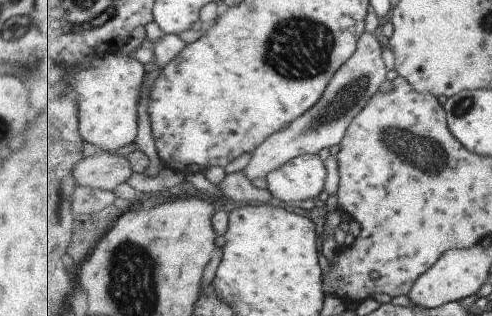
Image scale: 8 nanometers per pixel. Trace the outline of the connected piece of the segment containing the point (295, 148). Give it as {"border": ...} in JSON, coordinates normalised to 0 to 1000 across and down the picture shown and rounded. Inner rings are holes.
{"border":[[[744,101],[730,130],[726,165],[709,187],[697,215],[677,244],[669,278],[654,310],[628,354],[596,383],[585,405],[561,418],[537,456],[522,465],[512,506],[496,541],[508,566],[545,560],[547,547],[571,532],[593,509],[620,491],[642,491],[659,472],[691,459],[713,405],[715,386],[740,351],[752,313],[789,250],[789,203],[783,196],[783,130],[770,101]]]}

